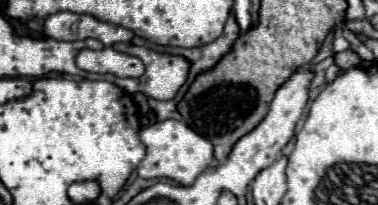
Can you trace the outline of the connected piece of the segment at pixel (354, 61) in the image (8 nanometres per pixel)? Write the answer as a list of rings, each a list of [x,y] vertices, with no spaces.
[[[347,49],[347,51],[341,51],[341,53],[335,53],[335,63],[341,67],[341,69],[351,69],[351,67],[357,67],[361,63],[361,57]]]

